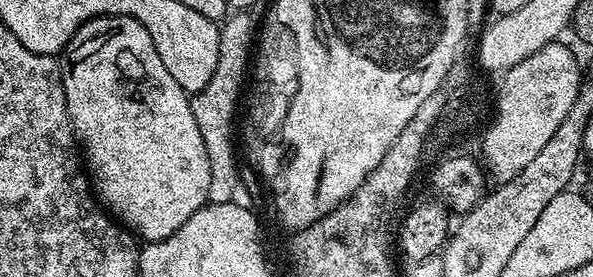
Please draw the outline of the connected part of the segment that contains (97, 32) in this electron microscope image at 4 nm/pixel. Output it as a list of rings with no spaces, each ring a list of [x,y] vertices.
[[[98,16],[95,20],[88,20],[78,27],[76,34],[64,49],[65,56],[66,61],[63,59],[60,67],[66,109],[70,115],[70,126],[74,129],[77,143],[84,153],[84,164],[92,177],[92,188],[97,199],[127,229],[135,228],[143,236],[143,241],[163,240],[176,234],[176,230],[180,230],[180,226],[184,226],[184,222],[188,222],[188,218],[192,218],[192,214],[196,214],[196,210],[200,210],[203,204],[207,203],[208,182],[210,181],[208,150],[204,150],[204,138],[200,138],[200,126],[196,126],[196,118],[190,105],[191,97],[179,86],[176,78],[172,78],[172,74],[168,74],[168,70],[164,70],[164,62],[160,62],[160,54],[156,54],[156,46],[152,42],[152,34],[148,34],[148,30],[144,30],[144,26],[140,22],[136,22],[134,16]]]

